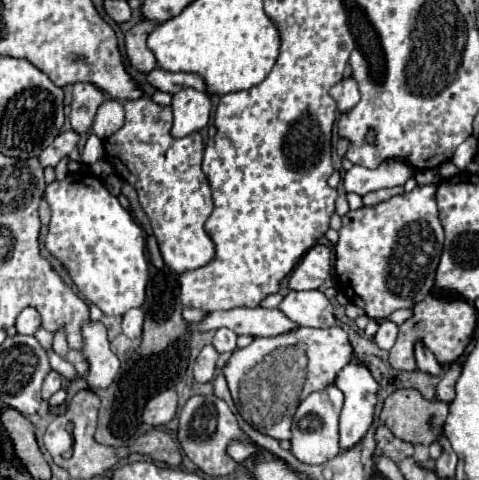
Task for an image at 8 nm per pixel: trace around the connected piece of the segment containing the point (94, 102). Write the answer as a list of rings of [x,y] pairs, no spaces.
[[[75,84],[73,86],[73,102],[71,102],[71,128],[77,134],[85,134],[93,120],[99,104],[105,100],[105,94],[93,84]]]

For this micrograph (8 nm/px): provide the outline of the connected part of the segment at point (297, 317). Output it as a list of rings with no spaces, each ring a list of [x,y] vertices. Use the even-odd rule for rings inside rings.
[[[289,290],[279,310],[299,326],[329,328],[335,324],[333,304],[321,290]]]

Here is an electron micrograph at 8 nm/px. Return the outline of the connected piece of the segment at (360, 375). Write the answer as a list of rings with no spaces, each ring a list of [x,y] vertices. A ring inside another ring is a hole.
[[[351,360],[337,374],[335,386],[345,394],[345,404],[339,418],[341,448],[351,448],[361,442],[373,424],[379,384],[365,364]]]

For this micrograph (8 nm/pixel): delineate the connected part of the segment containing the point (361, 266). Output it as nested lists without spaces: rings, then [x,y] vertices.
[[[435,184],[417,186],[403,196],[393,196],[377,206],[363,206],[343,216],[339,240],[335,244],[335,272],[347,276],[351,296],[365,308],[371,318],[385,318],[399,308],[411,308],[421,302],[435,286],[435,270],[443,248],[443,226],[439,222],[439,210],[435,202]]]

